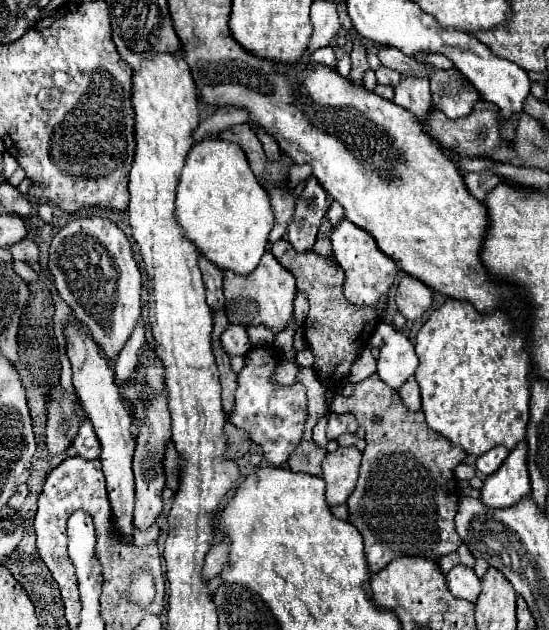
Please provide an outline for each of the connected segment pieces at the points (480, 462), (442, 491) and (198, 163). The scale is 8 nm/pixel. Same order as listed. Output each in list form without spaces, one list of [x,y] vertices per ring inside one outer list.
[[[494,446],[492,450],[488,450],[488,452],[484,452],[482,456],[478,456],[476,458],[476,468],[484,474],[484,476],[490,476],[492,472],[496,472],[498,470],[498,466],[504,462],[504,458],[508,456],[508,448],[504,448],[504,446]]]
[[[378,374],[358,382],[354,386],[352,396],[336,396],[330,402],[330,410],[336,414],[354,414],[360,428],[366,432],[366,450],[362,454],[360,478],[352,498],[346,502],[350,510],[350,524],[358,528],[364,536],[364,552],[366,566],[372,572],[380,572],[398,556],[422,556],[430,560],[440,560],[458,550],[462,540],[454,530],[454,516],[458,508],[458,484],[454,480],[454,468],[464,462],[466,452],[460,446],[448,442],[442,434],[436,434],[428,428],[424,420],[424,412],[410,412],[396,390],[390,390]]]
[[[206,138],[198,144],[192,146],[192,150],[188,152],[178,188],[176,188],[176,218],[178,224],[182,226],[186,238],[196,242],[196,248],[206,254],[208,258],[212,258],[212,262],[222,268],[222,270],[232,270],[236,274],[250,274],[262,254],[266,252],[266,244],[268,244],[268,234],[272,230],[274,224],[274,216],[272,216],[272,208],[270,208],[270,198],[266,194],[266,190],[258,184],[256,176],[252,174],[252,168],[242,152],[240,146],[236,146],[234,142],[226,142],[220,138]]]

